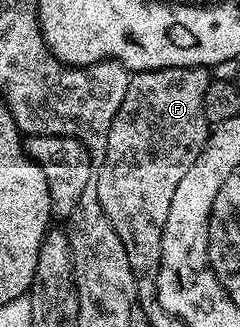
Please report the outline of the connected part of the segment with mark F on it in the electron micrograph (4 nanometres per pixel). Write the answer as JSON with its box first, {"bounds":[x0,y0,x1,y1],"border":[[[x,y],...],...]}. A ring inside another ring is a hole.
{"bounds":[96,65,212,287],"border":[[[200,65],[135,72],[128,91],[124,91],[124,103],[120,103],[116,119],[112,119],[108,147],[96,165],[96,203],[112,223],[112,231],[120,235],[128,267],[132,267],[134,281],[140,287],[157,286],[164,223],[168,223],[172,195],[176,195],[180,179],[188,175],[188,167],[196,163],[210,136],[212,124],[204,111],[210,73],[209,68]]]}

